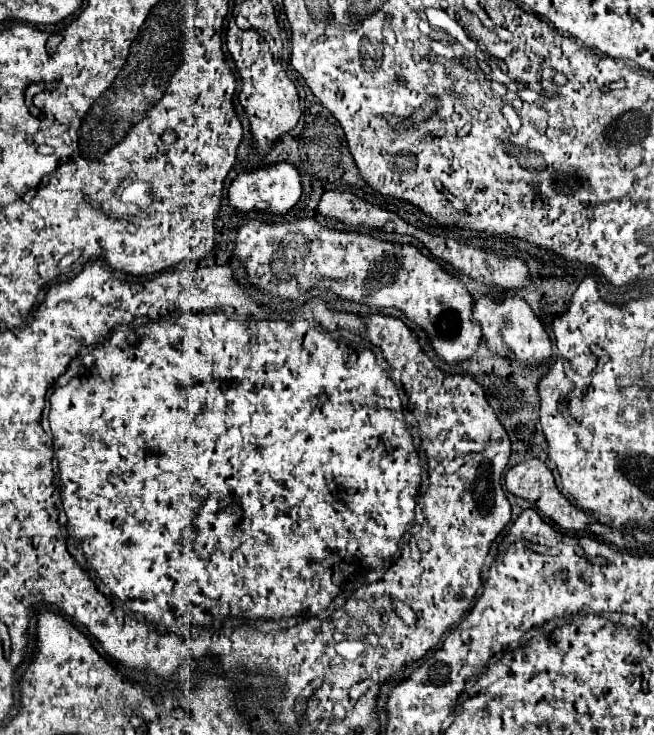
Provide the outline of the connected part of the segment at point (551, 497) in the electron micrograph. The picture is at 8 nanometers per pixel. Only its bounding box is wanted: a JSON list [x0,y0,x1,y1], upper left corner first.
[506,459,580,531]

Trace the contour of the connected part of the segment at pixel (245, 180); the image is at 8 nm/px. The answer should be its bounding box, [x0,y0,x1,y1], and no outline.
[228,161,302,213]

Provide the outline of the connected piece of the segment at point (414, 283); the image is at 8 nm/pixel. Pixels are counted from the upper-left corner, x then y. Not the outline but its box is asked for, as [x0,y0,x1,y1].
[236,217,482,363]

